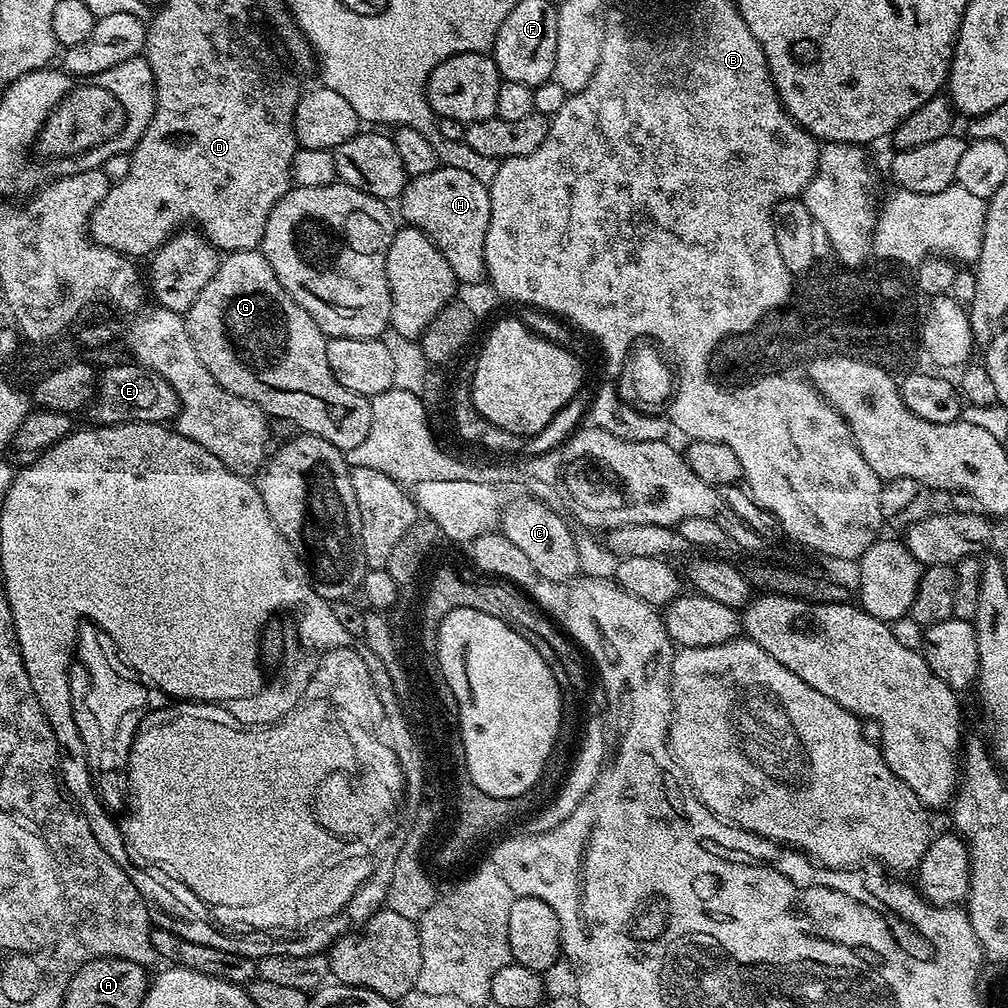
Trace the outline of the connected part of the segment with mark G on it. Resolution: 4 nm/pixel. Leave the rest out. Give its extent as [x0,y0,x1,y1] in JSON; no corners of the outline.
[186,248,371,453]

